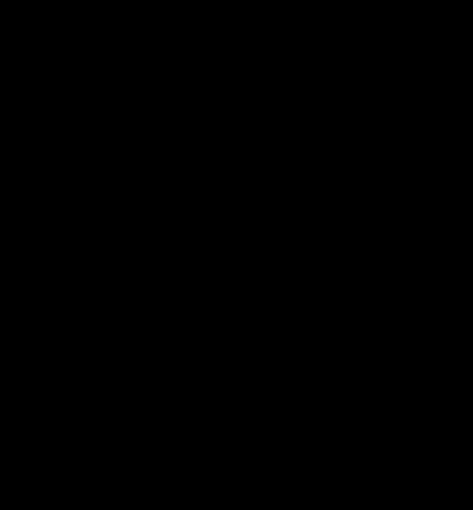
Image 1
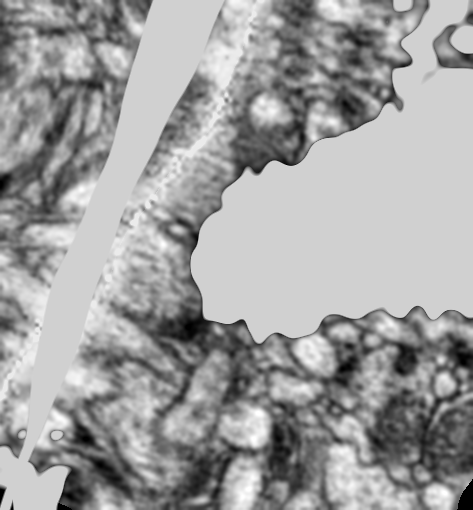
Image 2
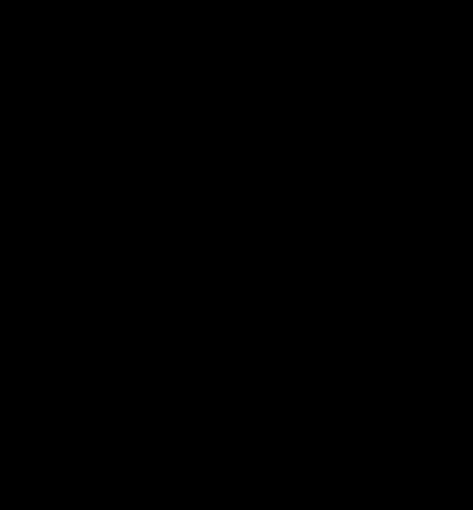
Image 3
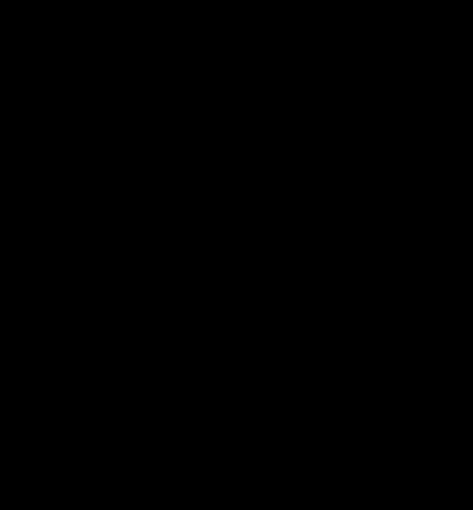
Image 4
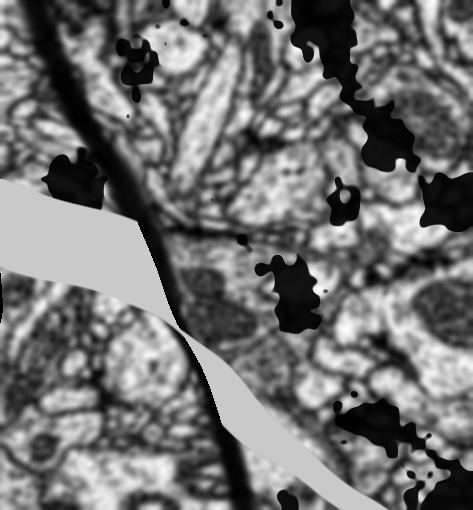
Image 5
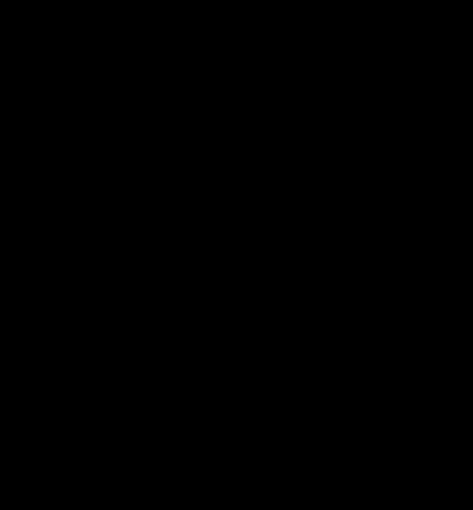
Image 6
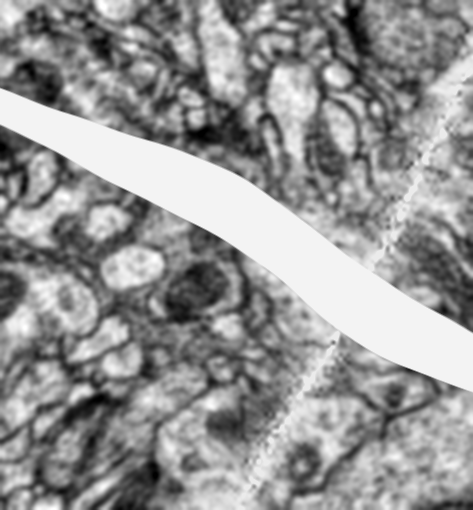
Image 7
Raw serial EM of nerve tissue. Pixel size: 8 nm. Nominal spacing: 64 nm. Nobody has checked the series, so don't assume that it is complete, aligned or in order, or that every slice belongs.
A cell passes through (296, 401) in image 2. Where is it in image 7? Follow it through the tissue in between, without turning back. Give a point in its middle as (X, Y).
(261, 19)

